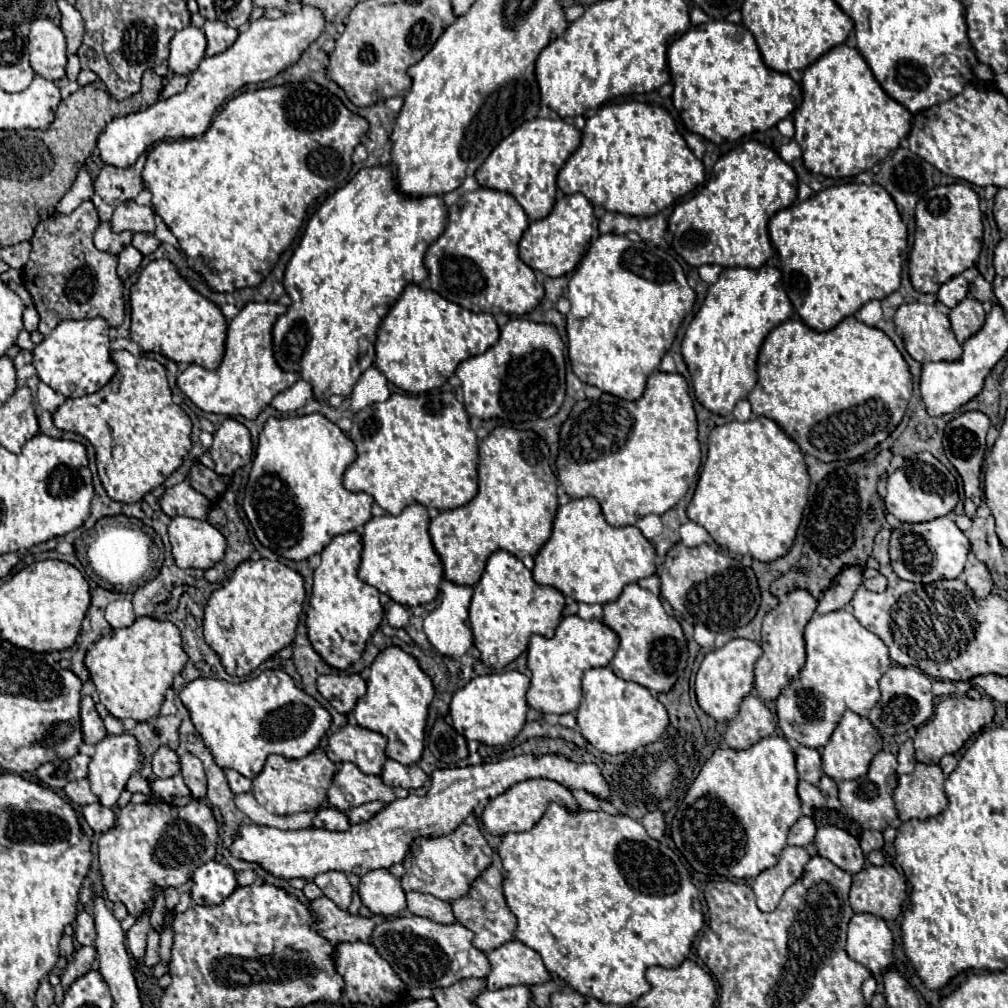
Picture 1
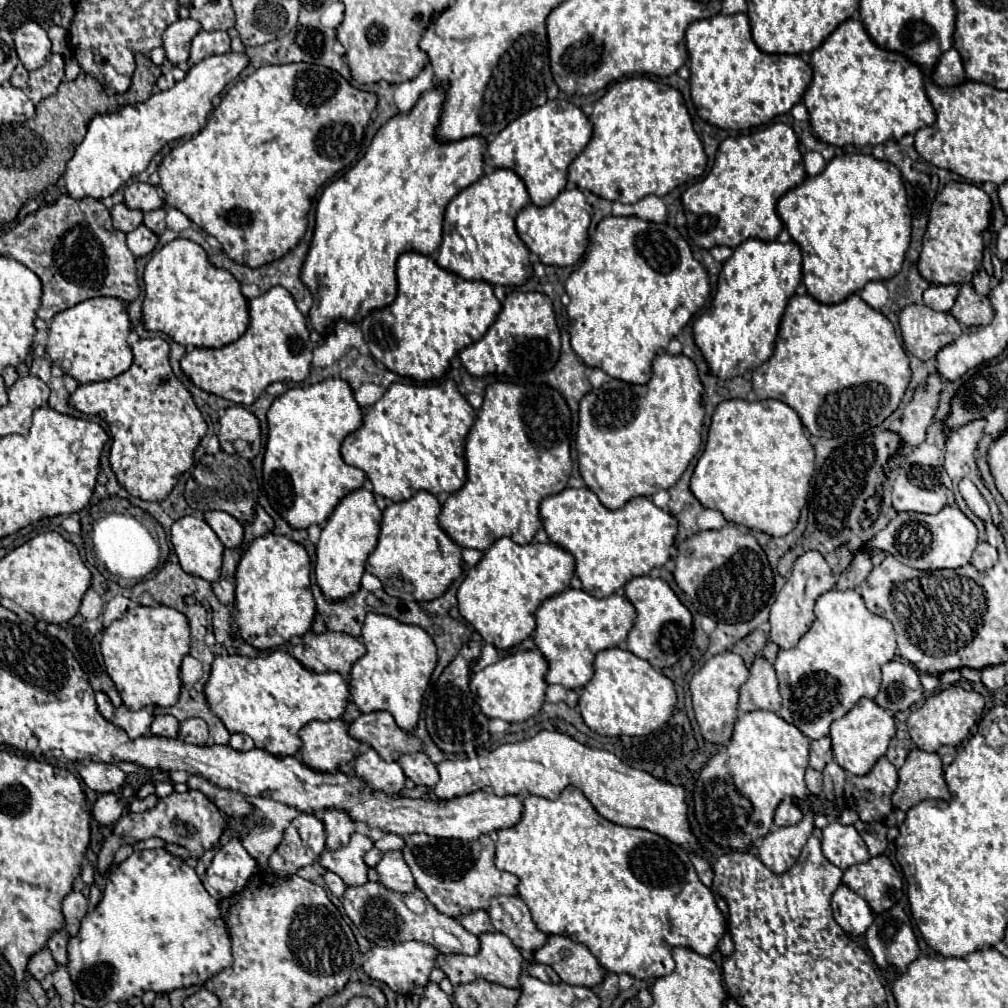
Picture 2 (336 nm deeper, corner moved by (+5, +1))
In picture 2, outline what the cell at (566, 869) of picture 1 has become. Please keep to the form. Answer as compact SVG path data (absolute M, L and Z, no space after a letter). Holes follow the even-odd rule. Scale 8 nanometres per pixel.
M568 785L558 799L550 801L550 799L544 799L544 797L536 797L536 795L530 795L524 799L524 813L522 813L522 819L518 825L510 827L510 829L500 829L497 832L496 845L496 858L494 863L500 871L508 871L512 875L516 875L520 879L516 891L518 895L524 899L524 903L528 905L532 917L534 917L534 923L536 927L542 931L542 933L548 933L548 935L564 935L564 937L570 937L574 939L576 943L582 943L586 945L592 955L598 959L598 963L608 971L608 973L616 973L616 975L622 975L622 973L628 973L630 977L634 979L658 979L658 977L664 977L668 973L672 973L672 965L670 965L670 957L672 957L672 947L688 947L688 949L694 949L698 955L710 955L720 937L724 935L726 931L726 919L722 915L722 911L716 907L716 901L714 901L714 895L712 891L698 879L696 871L694 871L694 865L690 863L686 851L652 833L652 831L646 831L646 829L632 829L632 827L622 827L622 825L616 825L608 819L604 819L602 815L596 813L596 809L592 807L592 803L586 799L586 795L582 791L578 791L576 787Z

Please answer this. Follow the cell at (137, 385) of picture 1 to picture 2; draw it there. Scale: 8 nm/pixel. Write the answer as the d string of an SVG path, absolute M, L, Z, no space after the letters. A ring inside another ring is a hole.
M160 337L140 339L134 347L134 361L122 375L80 385L70 395L70 405L86 415L98 415L112 433L110 467L118 483L134 497L162 501L168 497L180 475L190 469L194 449L206 435L208 425L188 389L178 381L168 363L168 343Z

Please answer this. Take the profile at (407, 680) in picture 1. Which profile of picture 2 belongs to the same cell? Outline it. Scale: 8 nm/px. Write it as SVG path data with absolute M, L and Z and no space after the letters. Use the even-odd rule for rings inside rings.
M368 613L362 627L362 643L366 647L366 655L360 657L350 671L352 701L360 713L388 711L404 733L414 733L424 691L438 661L430 635L422 627L404 625L386 615Z

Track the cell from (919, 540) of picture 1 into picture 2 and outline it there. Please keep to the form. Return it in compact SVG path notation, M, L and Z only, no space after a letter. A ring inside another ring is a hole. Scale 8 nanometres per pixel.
M944 507L936 515L924 513L898 513L882 531L878 531L870 541L870 549L890 551L900 563L918 569L918 571L932 571L932 569L956 569L964 567L972 559L972 551L976 547L978 529L974 523L958 509L958 507Z

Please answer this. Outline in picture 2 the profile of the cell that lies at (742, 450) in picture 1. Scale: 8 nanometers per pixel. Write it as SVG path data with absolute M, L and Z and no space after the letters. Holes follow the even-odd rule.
M724 401L716 407L708 431L708 441L702 457L696 463L690 491L706 509L716 509L724 515L726 521L744 525L748 529L762 531L770 537L788 535L800 517L800 509L806 503L810 477L814 473L814 449L804 435L800 417L792 407L782 401Z

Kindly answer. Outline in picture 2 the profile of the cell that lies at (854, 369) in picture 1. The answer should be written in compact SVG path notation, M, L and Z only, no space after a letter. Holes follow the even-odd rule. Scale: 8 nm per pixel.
M794 295L782 315L774 353L754 371L752 387L758 401L778 399L790 405L810 435L836 439L860 435L888 419L896 411L910 383L910 375L908 355L892 323L880 311L872 311L858 295L850 295L836 305L822 305L810 295Z

